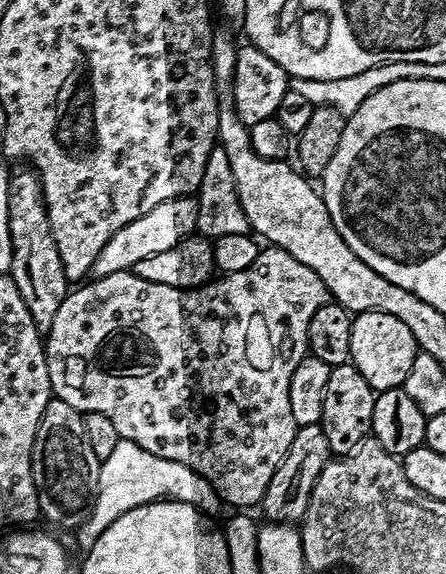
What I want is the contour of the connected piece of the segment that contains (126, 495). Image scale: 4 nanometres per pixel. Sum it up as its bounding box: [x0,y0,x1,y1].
[75,439,223,552]

